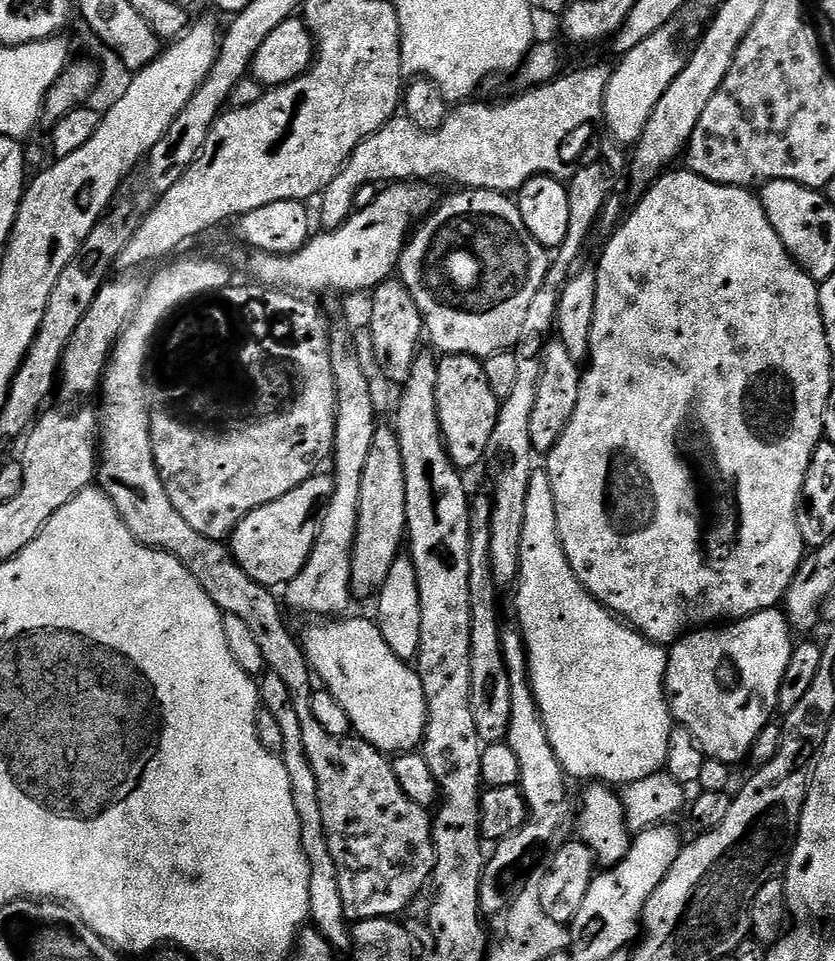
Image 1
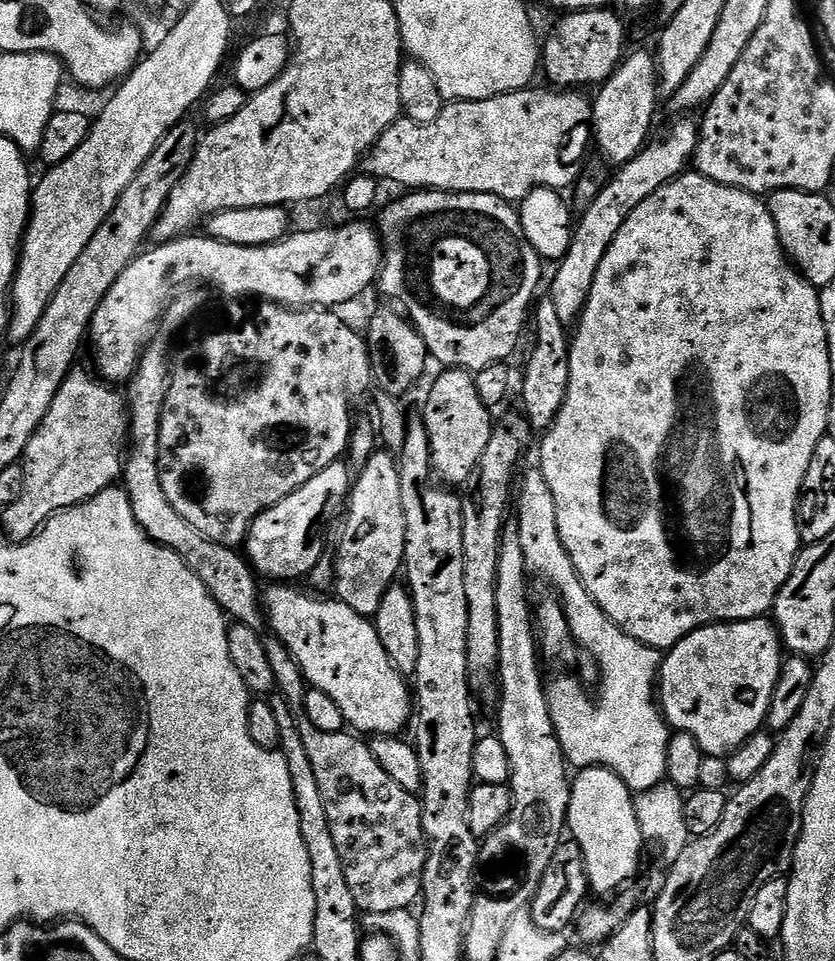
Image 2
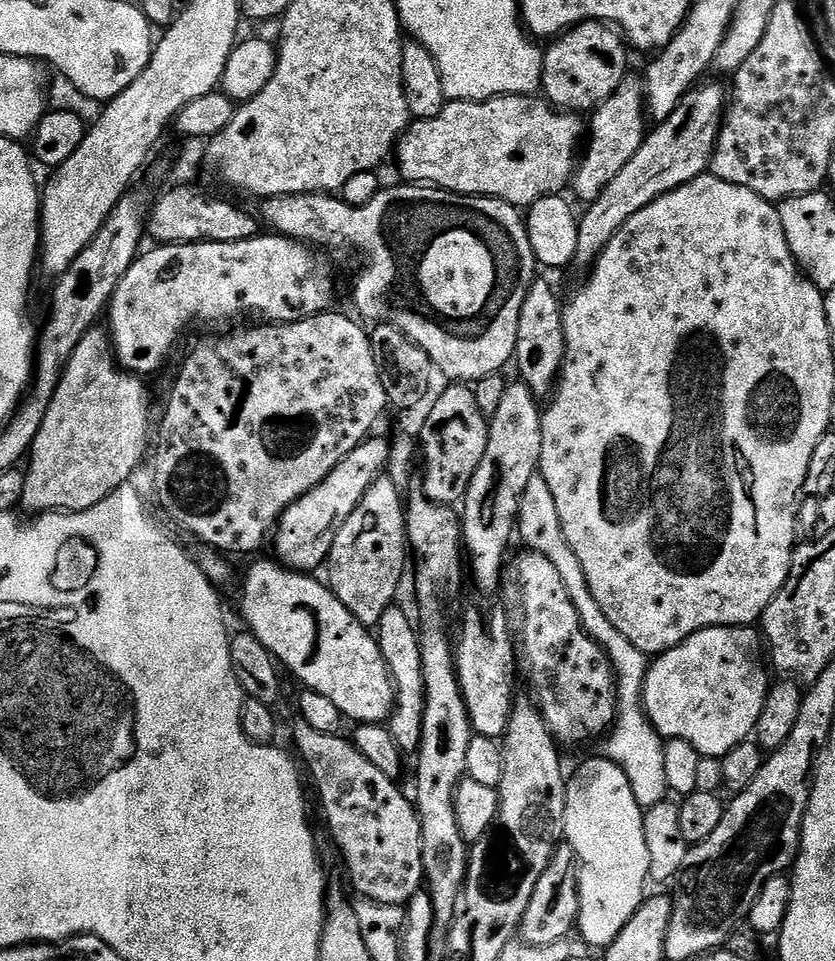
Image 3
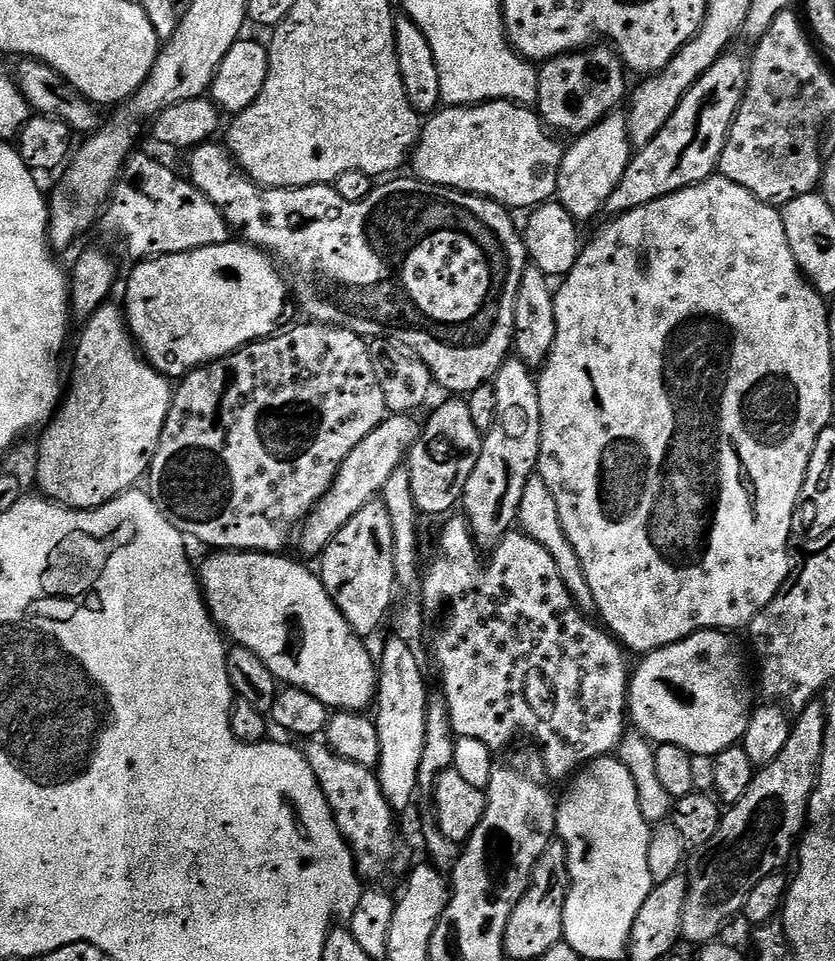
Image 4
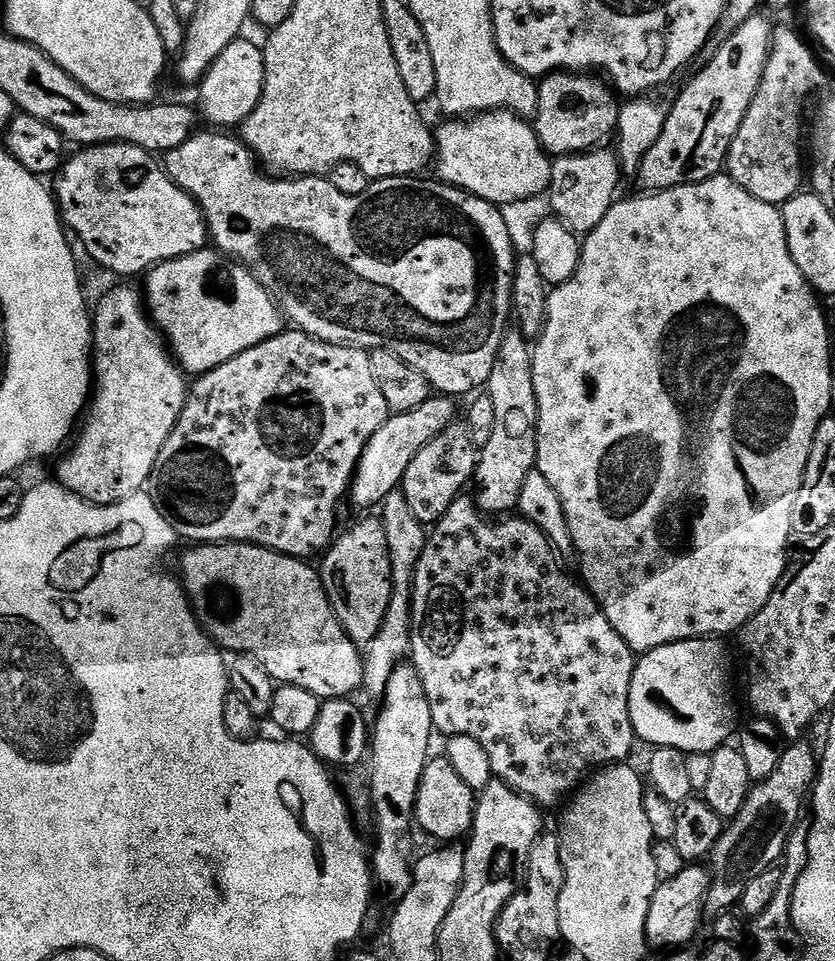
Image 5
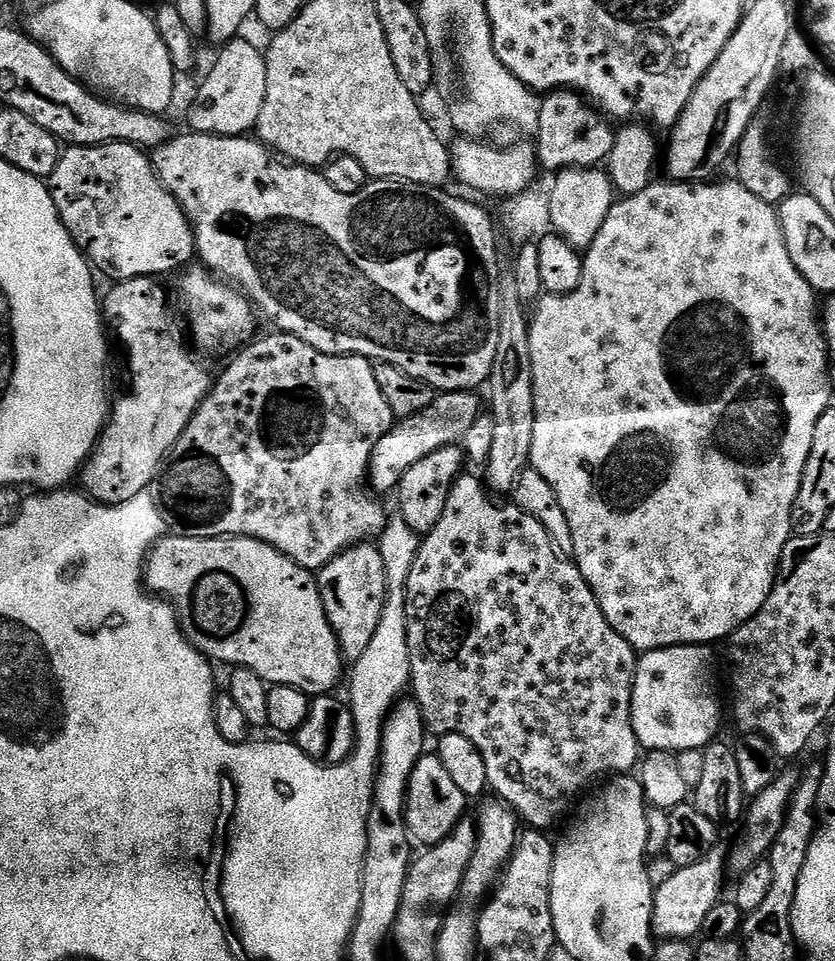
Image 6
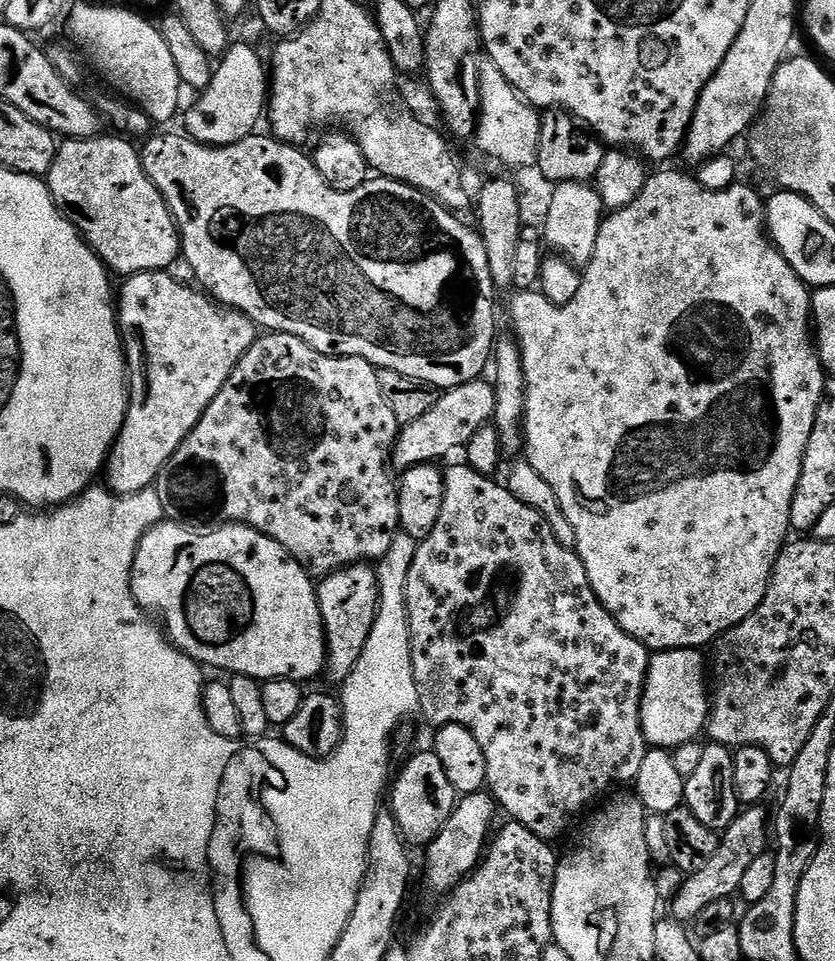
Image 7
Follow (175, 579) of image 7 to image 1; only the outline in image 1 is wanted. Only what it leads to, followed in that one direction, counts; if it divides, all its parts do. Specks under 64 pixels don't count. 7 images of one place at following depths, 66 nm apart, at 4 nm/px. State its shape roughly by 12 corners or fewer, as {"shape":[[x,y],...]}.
{"shape":[[375,619],[312,622],[315,679],[352,732],[415,752],[428,721],[420,673]]}

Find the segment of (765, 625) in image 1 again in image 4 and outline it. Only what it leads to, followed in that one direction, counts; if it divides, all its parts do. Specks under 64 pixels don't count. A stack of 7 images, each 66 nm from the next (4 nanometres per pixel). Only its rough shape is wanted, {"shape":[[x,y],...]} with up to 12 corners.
{"shape":[[724,630],[689,660],[635,665],[628,710],[653,745],[743,741],[748,668]]}

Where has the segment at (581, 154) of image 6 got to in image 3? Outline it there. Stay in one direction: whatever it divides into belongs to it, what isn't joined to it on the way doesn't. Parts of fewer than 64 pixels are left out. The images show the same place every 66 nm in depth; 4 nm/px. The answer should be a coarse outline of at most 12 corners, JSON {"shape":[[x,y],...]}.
{"shape":[[588,20],[543,49],[553,109],[591,114],[629,75],[625,37]]}

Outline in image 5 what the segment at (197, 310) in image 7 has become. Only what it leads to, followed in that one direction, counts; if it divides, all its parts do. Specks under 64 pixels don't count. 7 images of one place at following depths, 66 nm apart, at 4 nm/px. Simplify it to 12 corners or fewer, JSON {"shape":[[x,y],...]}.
{"shape":[[141,293],[94,304],[96,389],[58,483],[147,485],[189,381]]}

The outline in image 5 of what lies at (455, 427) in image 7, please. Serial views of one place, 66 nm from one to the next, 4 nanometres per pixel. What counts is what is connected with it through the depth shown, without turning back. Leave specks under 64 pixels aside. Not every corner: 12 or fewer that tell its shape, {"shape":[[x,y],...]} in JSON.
{"shape":[[440,394],[389,415],[362,450],[350,500],[383,505],[418,450],[457,419]]}

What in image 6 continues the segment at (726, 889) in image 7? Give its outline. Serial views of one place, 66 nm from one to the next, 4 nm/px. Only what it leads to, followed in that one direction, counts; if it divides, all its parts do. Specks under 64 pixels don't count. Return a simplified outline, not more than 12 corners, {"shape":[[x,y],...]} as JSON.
{"shape":[[726,852],[676,868],[655,885],[661,941],[701,935],[720,903]]}

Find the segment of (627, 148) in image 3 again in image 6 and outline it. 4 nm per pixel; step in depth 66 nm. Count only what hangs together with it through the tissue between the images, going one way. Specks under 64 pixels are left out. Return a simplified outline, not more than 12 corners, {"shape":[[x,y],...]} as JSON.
{"shape":[[566,168],[549,196],[551,231],[594,242],[614,203],[607,171]]}

